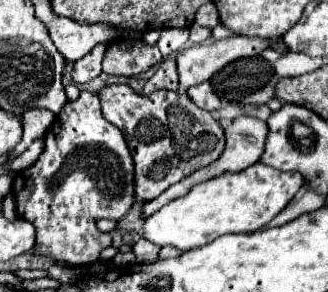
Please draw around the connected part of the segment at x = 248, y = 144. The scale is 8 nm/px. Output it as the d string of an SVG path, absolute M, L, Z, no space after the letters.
M238 116L238 118L226 128L226 148L224 148L222 156L220 156L216 162L208 164L206 168L200 168L200 170L196 170L194 174L190 174L188 178L184 178L184 180L180 180L178 184L170 186L170 188L168 188L166 192L162 192L158 198L146 202L146 206L144 206L144 216L154 214L154 212L160 210L162 206L166 206L170 200L184 196L184 194L186 194L194 184L198 184L198 182L210 180L210 178L218 176L218 174L222 174L222 172L240 172L240 170L244 170L244 168L256 164L256 162L260 160L260 154L264 154L266 136L268 136L268 124L266 124L264 120L258 120L258 118L252 118L252 116Z

